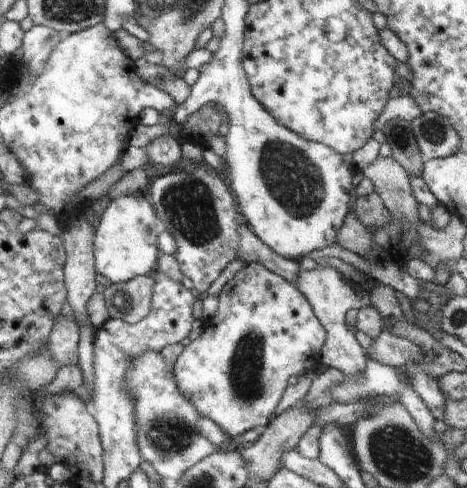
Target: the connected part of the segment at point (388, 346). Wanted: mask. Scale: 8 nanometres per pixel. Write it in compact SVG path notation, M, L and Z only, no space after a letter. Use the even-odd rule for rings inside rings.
M382 331L374 339L367 356L380 364L402 368L410 359L422 362L423 353L412 341L394 336L390 331Z

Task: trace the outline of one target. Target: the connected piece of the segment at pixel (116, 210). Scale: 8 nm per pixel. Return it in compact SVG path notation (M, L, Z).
M119 195L112 199L95 230L95 269L112 283L125 283L137 276L153 274L161 253L157 238L165 224L156 216L149 199L143 196Z

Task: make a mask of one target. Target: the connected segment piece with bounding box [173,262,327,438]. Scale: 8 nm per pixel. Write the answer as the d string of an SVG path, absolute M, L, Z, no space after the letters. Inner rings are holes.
M259 262L248 263L248 266L240 270L234 278L224 284L218 297L219 304L216 314L212 318L204 320L202 334L195 340L191 340L190 344L184 347L173 364L173 373L175 374L179 391L182 391L183 394L186 393L190 397L197 411L202 413L204 417L213 420L219 427L222 427L222 431L226 431L227 436L230 435L231 438L235 438L251 428L266 426L269 423L270 418L273 418L272 414L274 414L276 406L280 404L280 399L288 386L288 378L290 376L299 376L309 371L317 372L321 368L321 352L326 342L327 332L315 315L308 299L297 289L297 286L289 280L282 278L282 276L278 276L275 272L268 270Z

